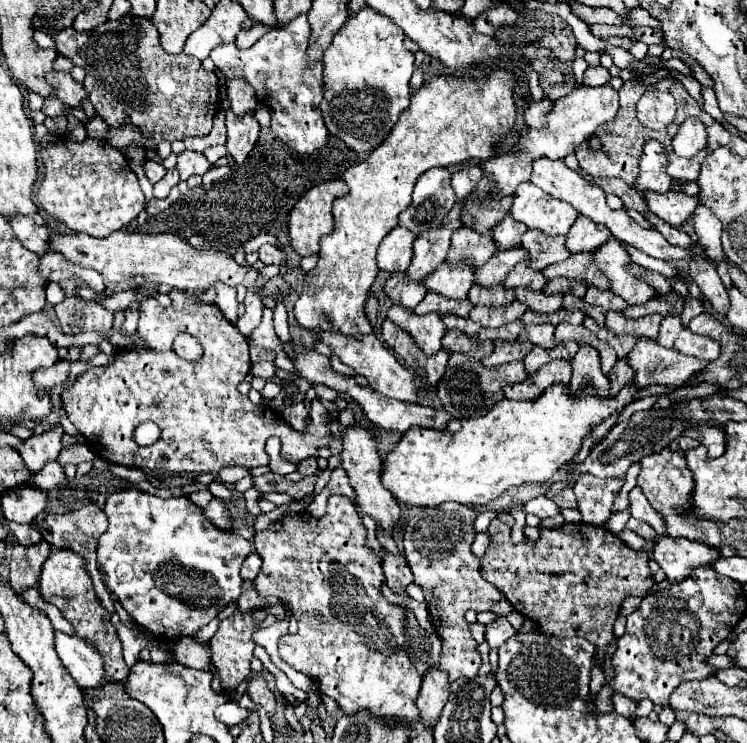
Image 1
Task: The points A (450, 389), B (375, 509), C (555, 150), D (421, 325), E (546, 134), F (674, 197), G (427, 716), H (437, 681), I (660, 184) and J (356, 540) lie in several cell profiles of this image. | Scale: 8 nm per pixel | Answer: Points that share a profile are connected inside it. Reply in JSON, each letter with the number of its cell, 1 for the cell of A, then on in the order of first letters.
{"A":1,"B":2,"C":3,"D":4,"E":3,"F":5,"G":6,"H":6,"I":7,"J":8}

